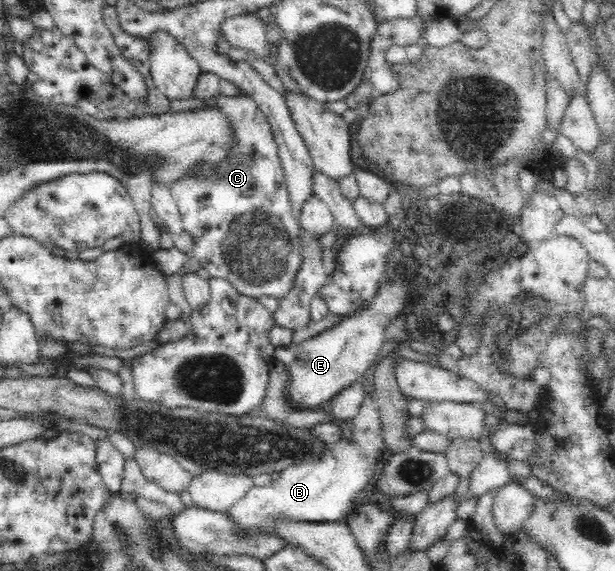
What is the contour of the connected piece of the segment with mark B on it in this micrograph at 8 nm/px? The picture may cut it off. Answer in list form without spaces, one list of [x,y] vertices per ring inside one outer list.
[[[365,393],[364,403],[362,403],[362,411],[352,419],[351,440],[342,437],[342,441],[338,443],[328,444],[328,452],[324,459],[320,459],[321,463],[300,463],[300,465],[292,465],[288,469],[284,469],[279,474],[279,479],[271,481],[265,486],[252,486],[248,491],[232,504],[232,507],[225,511],[225,517],[229,519],[229,523],[238,530],[238,536],[242,540],[252,540],[253,538],[268,538],[269,536],[278,535],[278,529],[284,521],[304,521],[308,524],[324,524],[326,522],[341,521],[343,515],[358,497],[362,497],[362,491],[369,487],[376,477],[377,464],[381,460],[384,451],[384,439],[382,436],[381,422],[377,414],[377,406],[372,394]]]

